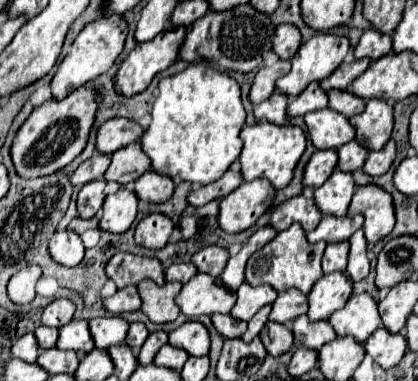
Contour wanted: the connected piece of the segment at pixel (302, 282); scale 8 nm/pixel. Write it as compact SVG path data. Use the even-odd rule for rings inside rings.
M293 223L289 229L277 233L273 241L269 241L265 247L261 247L249 257L245 269L245 283L249 283L251 287L271 285L277 293L287 291L291 287L307 293L311 291L315 281L323 277L323 269L321 269L323 251L325 251L325 243L315 243L315 245L307 243L305 231L299 227L299 223Z

